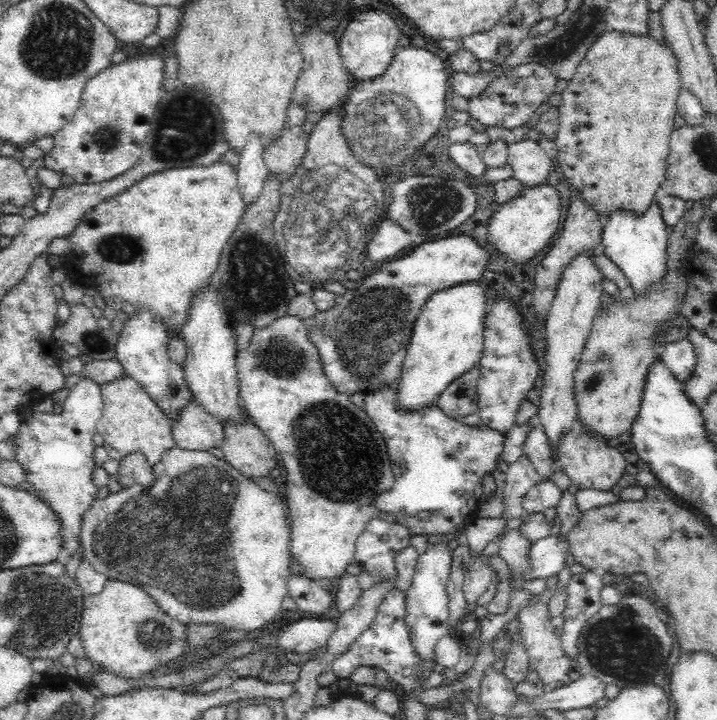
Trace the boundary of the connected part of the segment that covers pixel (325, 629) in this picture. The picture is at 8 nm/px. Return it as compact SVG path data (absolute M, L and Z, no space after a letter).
M303 618L284 624L277 641L288 651L305 653L327 646L334 632L336 632L336 621L333 619Z

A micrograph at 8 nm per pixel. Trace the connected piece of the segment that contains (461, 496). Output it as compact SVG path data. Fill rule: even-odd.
M395 381L378 392L365 394L363 409L385 440L390 465L396 474L392 488L388 492L381 492L375 498L375 507L380 512L394 514L397 523L405 526L411 535L455 533L464 527L466 522L474 520L478 500L483 495L482 477L493 474L496 457L498 453L502 454L507 432L494 432L493 428L488 428L485 424L479 427L456 424L450 417L442 418L442 411L436 405L418 412L401 412L396 405L397 384L398 381Z

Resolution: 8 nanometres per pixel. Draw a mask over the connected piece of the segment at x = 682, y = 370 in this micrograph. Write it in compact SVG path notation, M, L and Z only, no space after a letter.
M688 337L682 338L676 342L666 343L661 359L667 366L667 370L683 383L696 366L696 349Z

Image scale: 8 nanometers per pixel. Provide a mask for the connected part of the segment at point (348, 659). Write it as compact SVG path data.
M392 588L392 591L383 597L370 626L351 644L348 651L330 659L330 668L337 679L344 680L349 679L358 666L382 667L390 681L410 691L417 688L420 663L420 656L413 651L412 640L408 628L405 627L405 593Z

